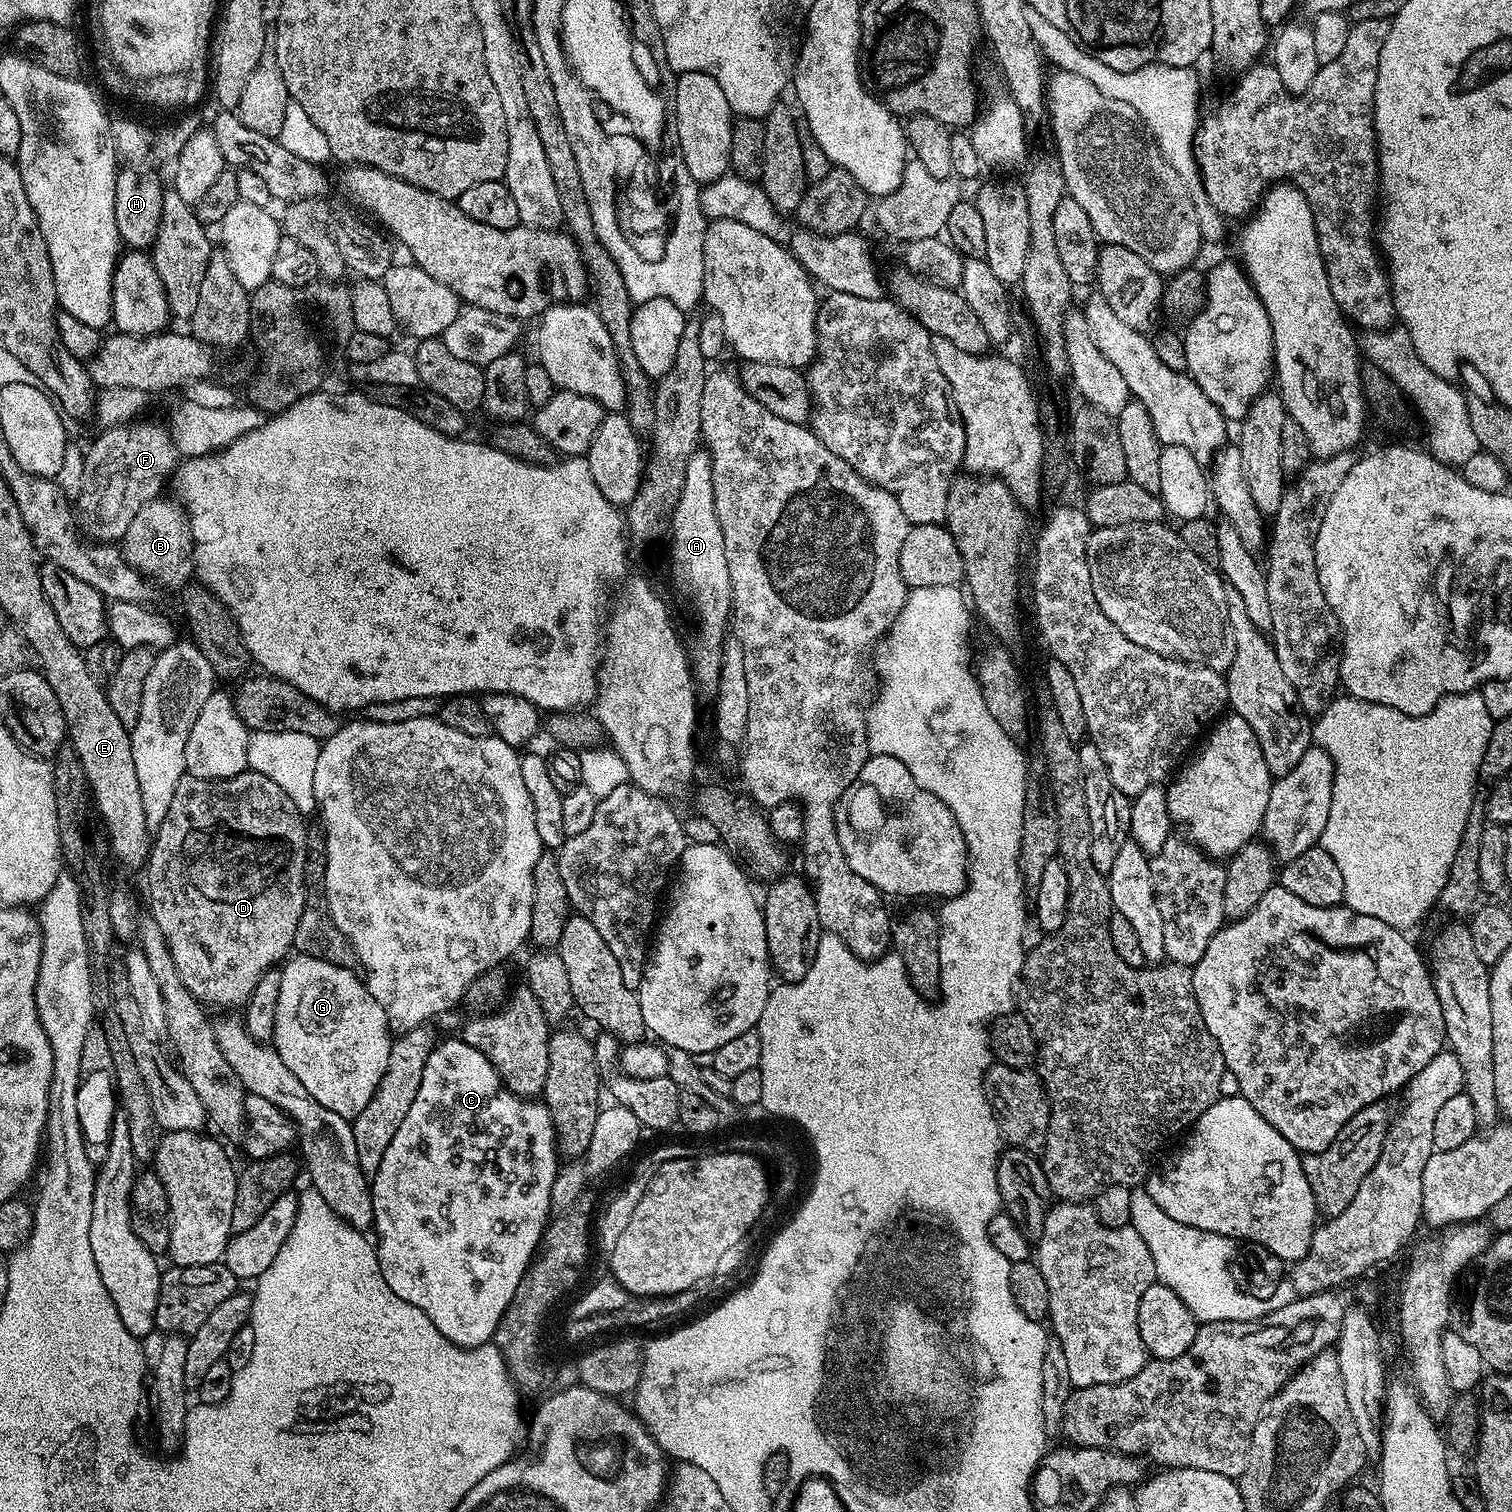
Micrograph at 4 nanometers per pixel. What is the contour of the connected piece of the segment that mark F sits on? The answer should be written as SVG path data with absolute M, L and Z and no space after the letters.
M137 418L126 424L113 424L105 427L104 433L92 445L87 445L84 454L86 462L84 485L80 495L75 497L74 504L78 509L78 520L83 531L93 541L123 541L130 522L134 522L134 514L138 514L138 510L142 510L146 502L157 499L163 493L160 491L166 488L166 481L176 470L178 451L176 444L172 441L171 431L165 425L163 428L160 424L151 424L150 421L144 419Z

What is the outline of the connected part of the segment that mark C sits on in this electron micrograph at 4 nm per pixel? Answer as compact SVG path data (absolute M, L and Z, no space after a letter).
M453 1038L445 1044L444 1041L437 1043L426 1058L426 1070L422 1070L422 1086L418 1086L418 1095L410 1105L410 1111L406 1114L402 1126L398 1126L398 1134L394 1134L386 1155L382 1157L382 1166L376 1168L376 1174L370 1180L372 1222L377 1236L374 1240L376 1257L380 1263L382 1278L386 1278L386 1286L390 1286L390 1290L394 1290L394 1294L398 1294L402 1302L418 1306L418 1310L422 1310L422 1314L426 1314L426 1318L434 1322L438 1334L445 1336L451 1344L457 1344L459 1348L477 1348L489 1343L553 1215L551 1187L554 1186L557 1169L556 1131L547 1106L532 1098L515 1096L512 1091L505 1088L500 1081L498 1070L494 1070L486 1054L474 1050L474 1046L470 1046L466 1040Z

